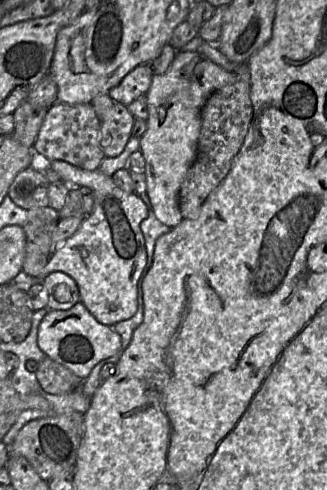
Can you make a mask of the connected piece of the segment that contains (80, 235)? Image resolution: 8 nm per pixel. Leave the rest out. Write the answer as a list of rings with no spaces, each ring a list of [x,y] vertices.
[[[62,160],[51,161],[49,166],[69,186],[90,188],[94,194],[94,208],[90,215],[85,216],[75,234],[51,254],[41,280],[52,272],[63,272],[69,275],[78,286],[80,302],[98,322],[104,325],[112,326],[133,317],[138,308],[138,281],[147,264],[145,240],[140,229],[141,222],[148,217],[147,206],[138,194],[123,191],[114,183],[112,176],[104,174],[99,169],[86,170]]]

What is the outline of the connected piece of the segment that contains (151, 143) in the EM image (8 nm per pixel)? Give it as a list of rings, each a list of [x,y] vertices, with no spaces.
[[[178,50],[168,70],[161,75],[153,75],[146,94],[148,106],[147,129],[140,137],[140,149],[145,159],[146,193],[157,219],[173,228],[183,217],[179,210],[179,190],[189,168],[194,163],[201,130],[201,111],[208,98],[217,90],[236,81],[234,72],[229,72],[197,51]]]

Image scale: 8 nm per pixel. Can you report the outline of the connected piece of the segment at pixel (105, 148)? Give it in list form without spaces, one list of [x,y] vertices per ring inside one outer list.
[[[114,103],[100,127],[100,146],[105,157],[117,157],[123,152],[132,136],[134,121],[127,106]]]

